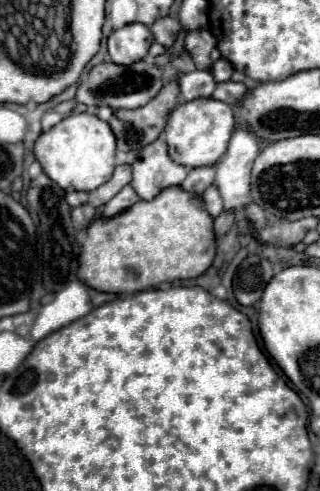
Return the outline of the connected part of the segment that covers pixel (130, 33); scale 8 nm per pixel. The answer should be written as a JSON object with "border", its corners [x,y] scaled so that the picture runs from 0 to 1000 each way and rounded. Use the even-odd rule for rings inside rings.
{"border":[[[406,47],[338,75],[338,104],[363,132],[413,132],[456,116],[481,75],[456,51]]]}

